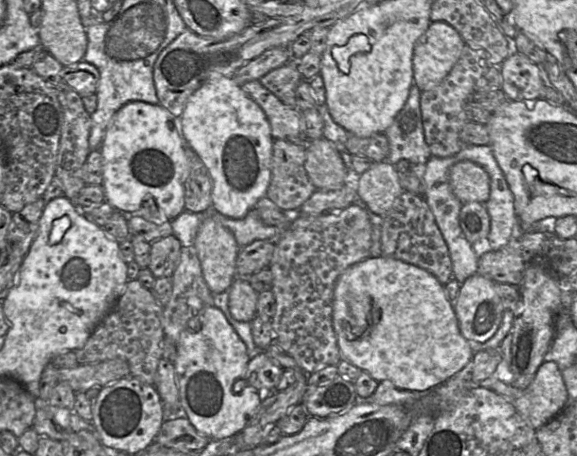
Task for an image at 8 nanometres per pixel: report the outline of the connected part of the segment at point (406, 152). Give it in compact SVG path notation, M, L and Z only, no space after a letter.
M413 83L404 107L383 133L389 143L389 155L386 161L392 165L401 159L408 160L412 165L426 164L432 156L424 136L420 107L421 93Z

